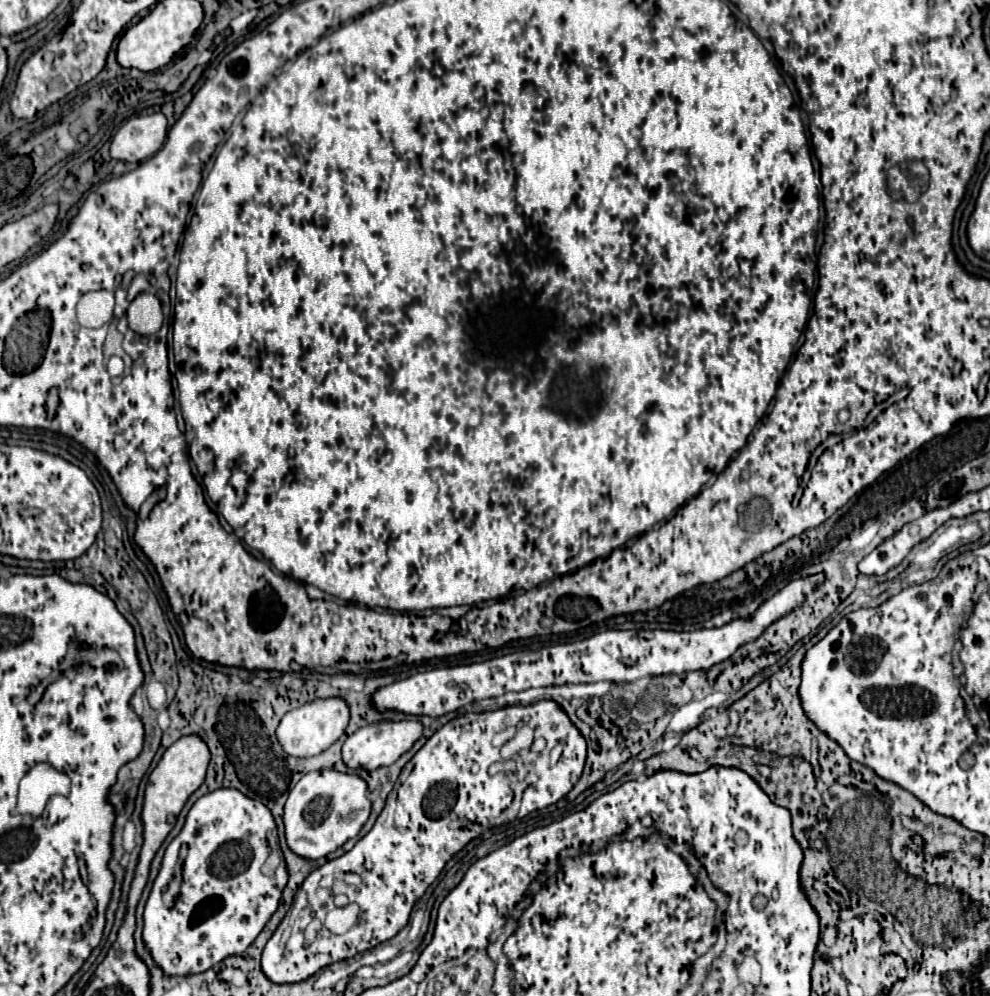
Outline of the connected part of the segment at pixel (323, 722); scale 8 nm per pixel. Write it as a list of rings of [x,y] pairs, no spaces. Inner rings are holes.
[[[329,697],[329,699],[319,699],[313,703],[301,705],[293,711],[285,713],[275,735],[287,755],[297,757],[297,759],[305,759],[305,757],[313,757],[313,755],[323,753],[331,743],[335,743],[345,733],[347,721],[349,721],[347,703],[339,697],[337,699]]]

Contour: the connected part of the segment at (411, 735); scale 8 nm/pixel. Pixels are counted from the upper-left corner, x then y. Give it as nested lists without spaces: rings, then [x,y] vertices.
[[[381,721],[379,725],[367,725],[363,729],[357,729],[353,735],[347,737],[347,741],[343,743],[341,755],[343,755],[343,763],[351,769],[379,769],[385,765],[393,765],[405,751],[409,751],[413,747],[413,743],[423,735],[423,725],[419,721]]]

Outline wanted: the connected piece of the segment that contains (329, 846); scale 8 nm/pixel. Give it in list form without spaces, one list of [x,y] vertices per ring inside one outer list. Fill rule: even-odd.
[[[315,771],[301,777],[291,789],[283,811],[285,839],[289,849],[303,859],[319,859],[337,851],[347,839],[355,837],[371,813],[367,783],[357,775]]]

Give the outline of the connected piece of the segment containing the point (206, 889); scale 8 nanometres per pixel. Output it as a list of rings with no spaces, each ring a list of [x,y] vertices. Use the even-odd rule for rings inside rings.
[[[217,789],[213,793],[207,793],[199,797],[193,807],[187,813],[185,825],[181,833],[169,843],[165,849],[159,877],[153,883],[153,889],[149,893],[149,899],[145,903],[143,911],[143,943],[145,949],[151,953],[157,967],[167,977],[173,975],[193,975],[203,973],[217,965],[219,961],[243,953],[255,937],[263,931],[265,923],[271,919],[271,915],[277,911],[281,891],[287,885],[287,869],[283,867],[271,867],[265,869],[265,861],[269,857],[269,833],[277,833],[275,821],[271,817],[271,811],[259,803],[251,801],[249,797],[243,797],[237,789]],[[187,845],[187,857],[181,863],[183,865],[183,883],[177,899],[173,901],[173,907],[167,909],[167,905],[161,899],[161,893],[167,885],[167,879],[171,875],[171,869],[177,863],[179,847]]]

